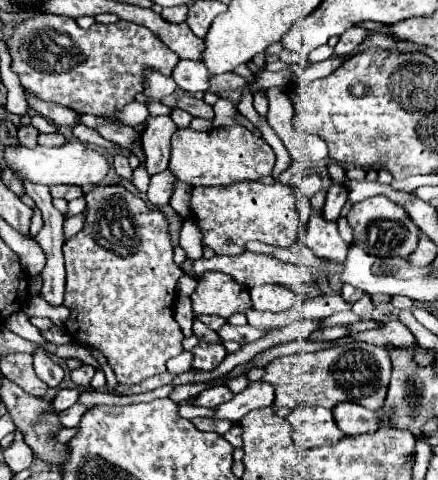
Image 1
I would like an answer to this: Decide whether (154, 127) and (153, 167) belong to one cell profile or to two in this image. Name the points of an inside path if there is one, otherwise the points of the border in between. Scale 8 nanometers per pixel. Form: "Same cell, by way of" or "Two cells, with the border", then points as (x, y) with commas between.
Same cell, by way of (149, 147)

